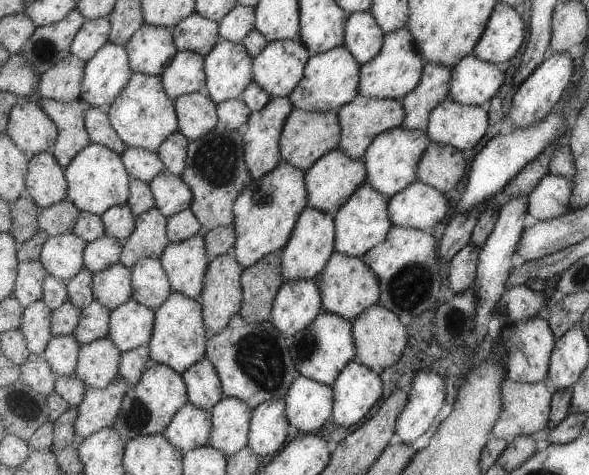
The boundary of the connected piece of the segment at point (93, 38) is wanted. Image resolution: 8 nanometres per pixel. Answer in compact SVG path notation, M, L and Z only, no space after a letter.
M109 18L86 20L72 42L72 54L85 62L90 61L100 49L111 41L111 31Z

